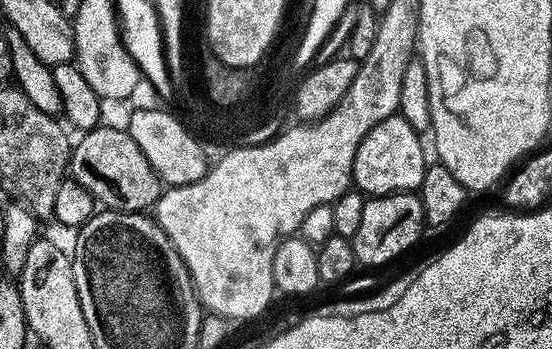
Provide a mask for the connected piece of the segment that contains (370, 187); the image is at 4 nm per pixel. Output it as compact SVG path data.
M401 114L378 122L357 148L351 183L368 198L419 189L426 167L424 144L420 140L421 133Z

